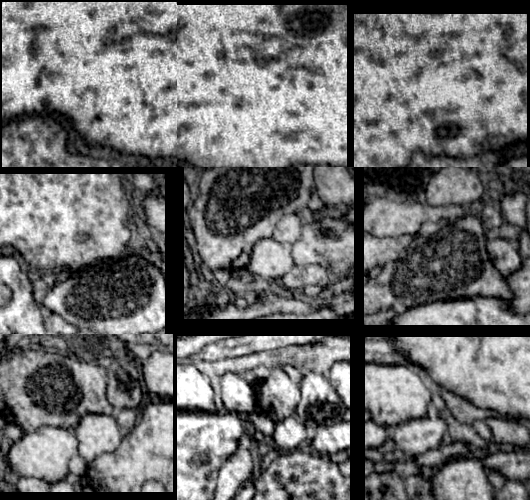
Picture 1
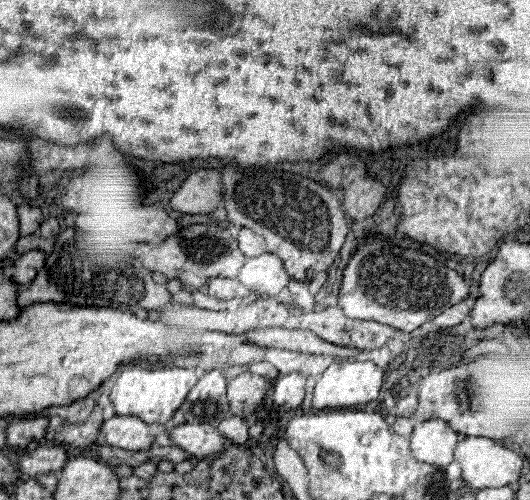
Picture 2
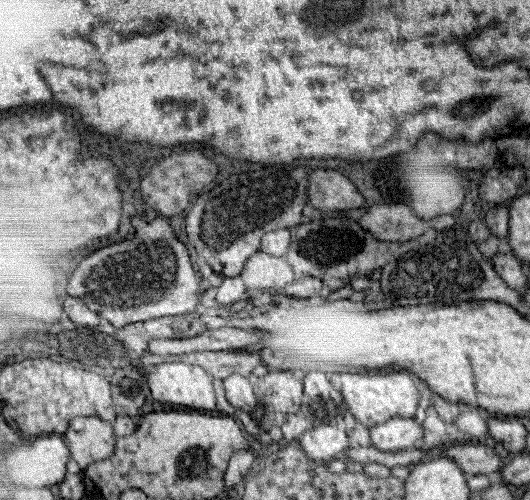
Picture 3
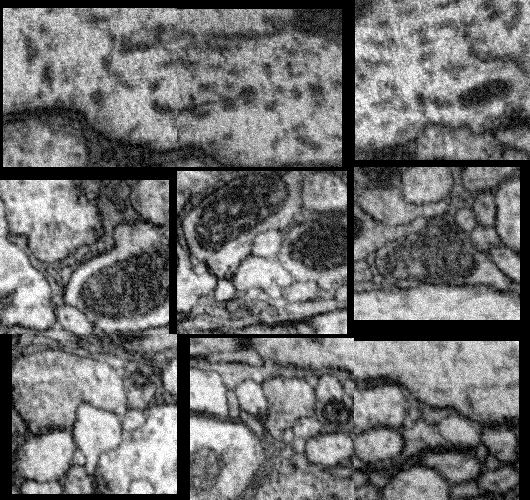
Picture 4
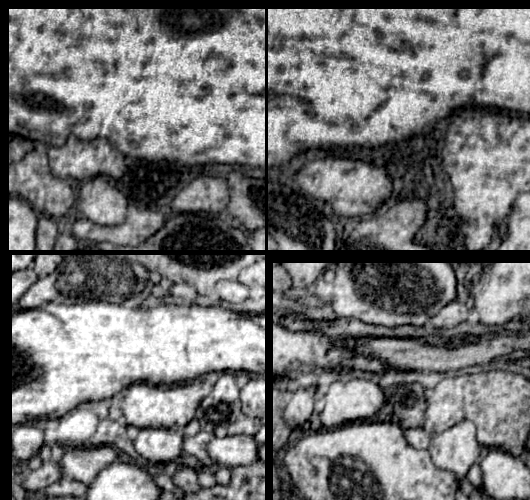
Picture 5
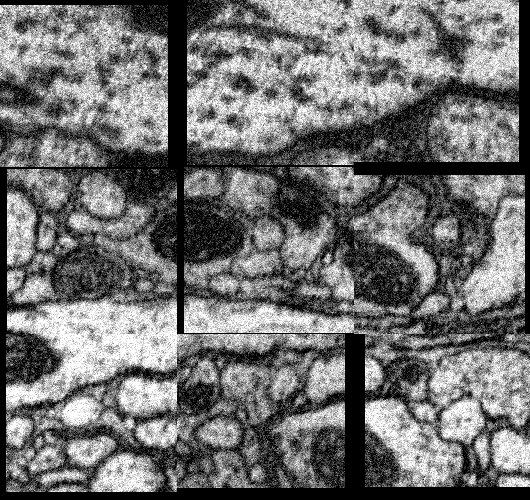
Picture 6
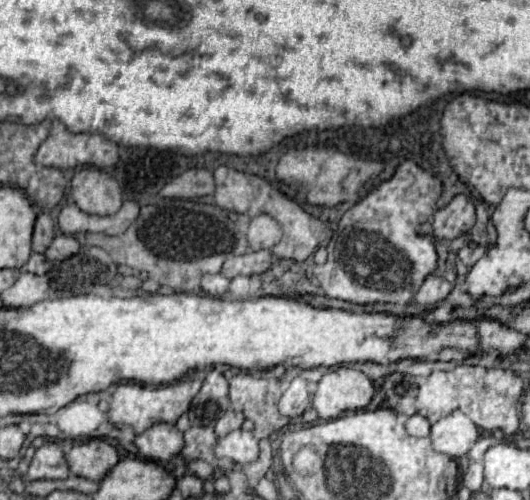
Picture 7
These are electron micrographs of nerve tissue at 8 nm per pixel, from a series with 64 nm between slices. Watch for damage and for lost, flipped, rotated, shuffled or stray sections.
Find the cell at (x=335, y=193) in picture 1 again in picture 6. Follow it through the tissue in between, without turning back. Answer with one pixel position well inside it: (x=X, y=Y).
(x=205, y=184)

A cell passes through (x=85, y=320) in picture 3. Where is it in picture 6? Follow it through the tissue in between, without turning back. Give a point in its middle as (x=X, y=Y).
(x=437, y=303)

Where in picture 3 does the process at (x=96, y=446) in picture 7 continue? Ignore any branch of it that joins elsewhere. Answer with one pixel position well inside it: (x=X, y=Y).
(x=475, y=459)

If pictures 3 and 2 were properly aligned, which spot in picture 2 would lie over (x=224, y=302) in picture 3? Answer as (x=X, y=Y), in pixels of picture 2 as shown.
(x=305, y=302)

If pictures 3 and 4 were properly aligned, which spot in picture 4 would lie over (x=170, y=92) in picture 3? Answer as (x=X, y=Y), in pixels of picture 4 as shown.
(x=172, y=100)

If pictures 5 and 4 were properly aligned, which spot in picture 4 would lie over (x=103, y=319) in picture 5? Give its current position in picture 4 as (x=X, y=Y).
(x=428, y=300)

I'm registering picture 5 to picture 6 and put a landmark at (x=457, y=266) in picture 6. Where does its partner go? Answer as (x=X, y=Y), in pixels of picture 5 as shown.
(x=469, y=271)

